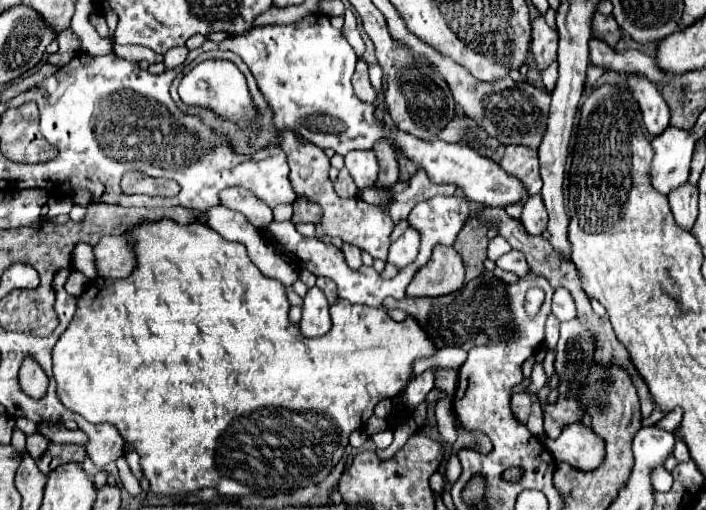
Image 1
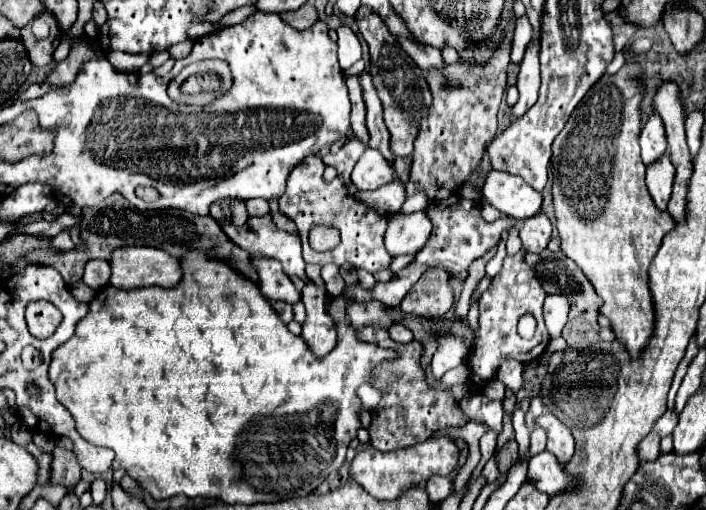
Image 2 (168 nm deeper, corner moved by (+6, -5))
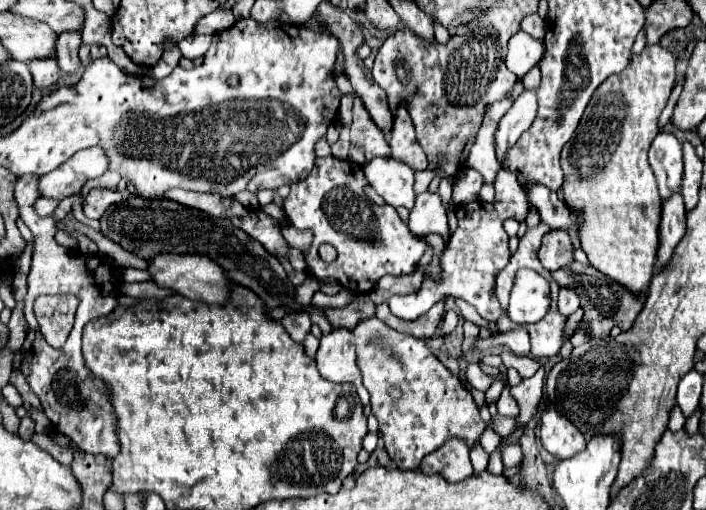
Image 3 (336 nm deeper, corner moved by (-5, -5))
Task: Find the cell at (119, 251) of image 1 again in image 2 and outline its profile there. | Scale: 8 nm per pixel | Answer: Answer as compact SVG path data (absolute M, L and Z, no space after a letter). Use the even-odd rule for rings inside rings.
M120 247L112 253L112 279L118 289L176 287L182 279L180 261L154 247Z

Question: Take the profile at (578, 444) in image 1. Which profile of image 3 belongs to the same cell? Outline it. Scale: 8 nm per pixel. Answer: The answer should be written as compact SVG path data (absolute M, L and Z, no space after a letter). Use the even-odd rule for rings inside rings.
M547 407L541 415L539 437L543 447L557 459L569 459L581 453L587 445L579 429L569 419L559 415L553 407Z

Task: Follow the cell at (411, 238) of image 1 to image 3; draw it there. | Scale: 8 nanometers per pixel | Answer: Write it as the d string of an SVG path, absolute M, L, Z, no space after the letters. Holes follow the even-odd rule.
M421 193L415 199L415 207L409 213L409 231L417 239L425 239L429 233L439 233L441 237L447 237L447 213L441 205L441 199L437 193Z

